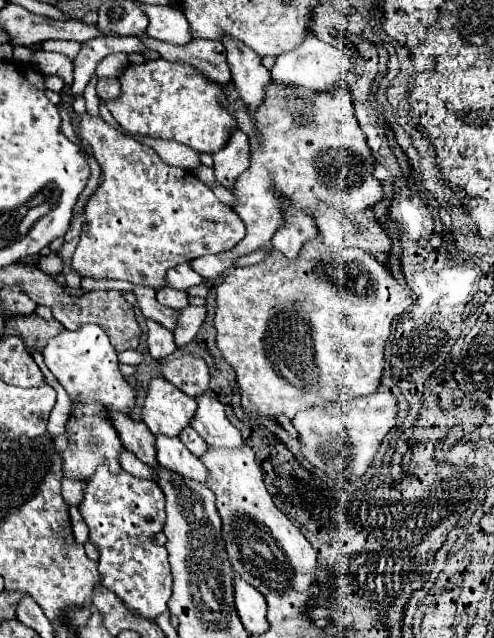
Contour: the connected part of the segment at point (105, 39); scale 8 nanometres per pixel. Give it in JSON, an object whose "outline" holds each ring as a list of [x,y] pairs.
{"outline":[[[101,36],[82,43],[74,60],[72,93],[83,95],[85,87],[93,76],[97,63],[111,53],[141,53],[145,48],[138,36],[115,37]]]}

